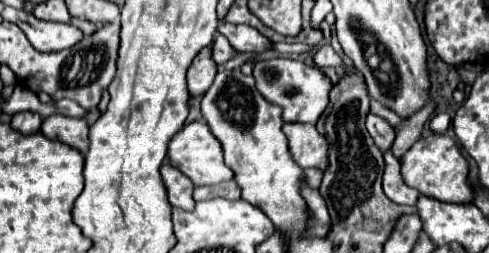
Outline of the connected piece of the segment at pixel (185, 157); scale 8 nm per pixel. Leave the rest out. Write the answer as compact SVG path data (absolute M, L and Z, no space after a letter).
M193 121L187 123L181 131L177 131L169 143L169 153L167 153L171 165L185 173L195 187L199 185L215 185L227 179L233 179L233 171L223 163L223 149L219 147L219 139L211 135L211 129L203 121Z

